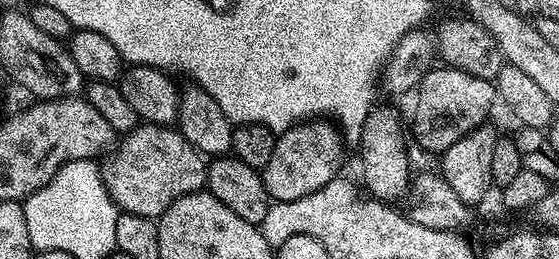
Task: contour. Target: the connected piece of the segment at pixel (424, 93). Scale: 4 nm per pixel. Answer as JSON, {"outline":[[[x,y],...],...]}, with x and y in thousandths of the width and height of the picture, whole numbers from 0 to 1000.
{"outline":[[[784,247],[751,309],[744,375],[748,398],[741,409],[741,533],[758,575],[789,587],[809,571],[809,556],[816,556],[823,525],[834,525],[837,510],[844,510],[875,459],[869,452],[875,448],[884,394],[887,409],[887,332],[878,305],[844,293],[837,278],[818,270],[814,255]]]}

